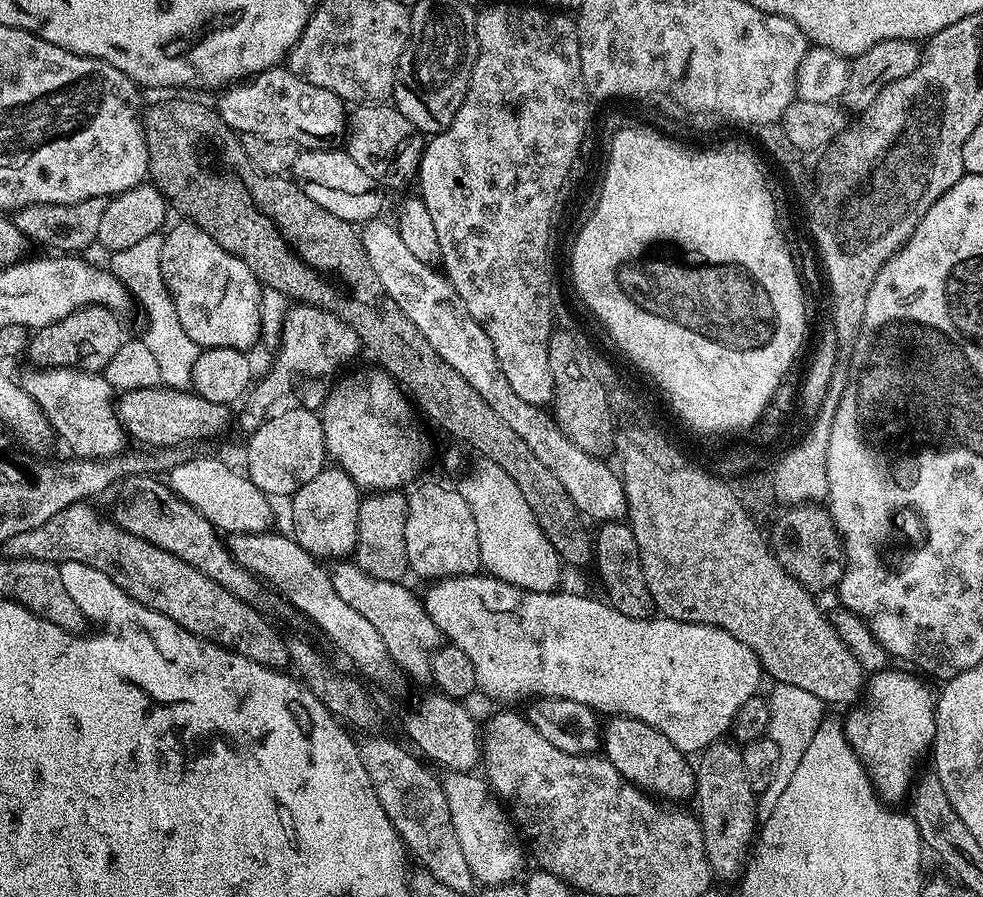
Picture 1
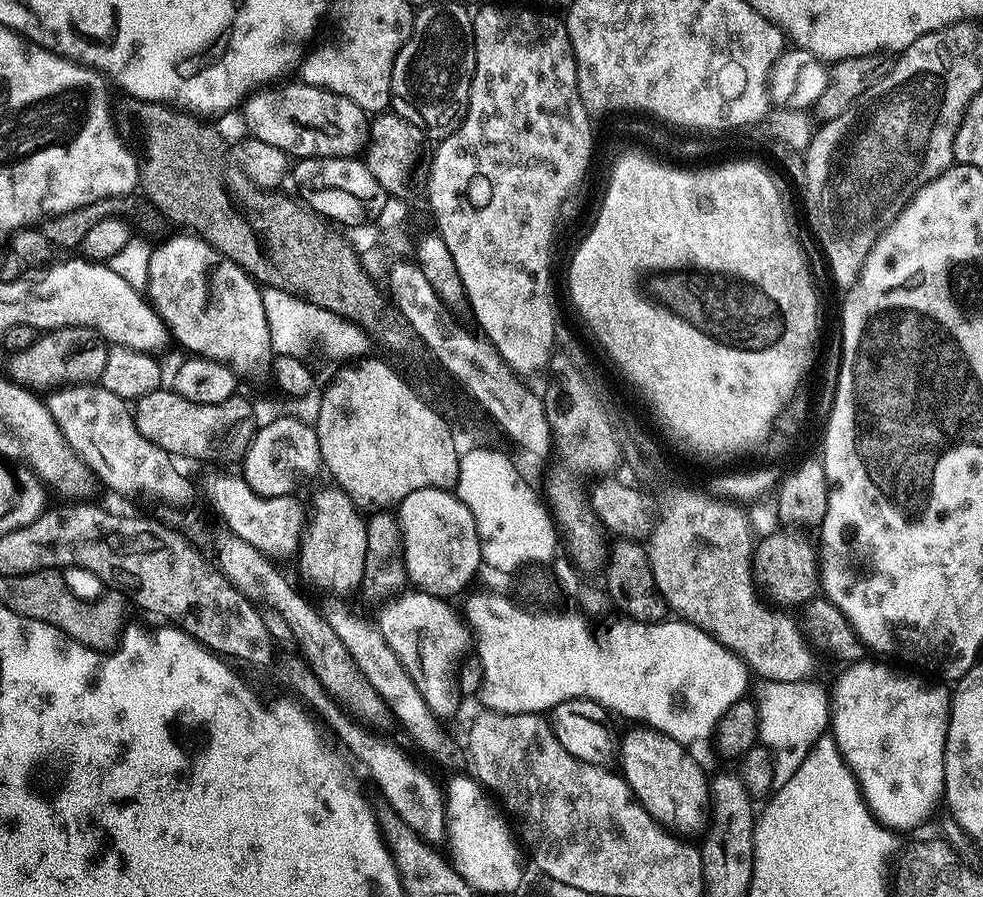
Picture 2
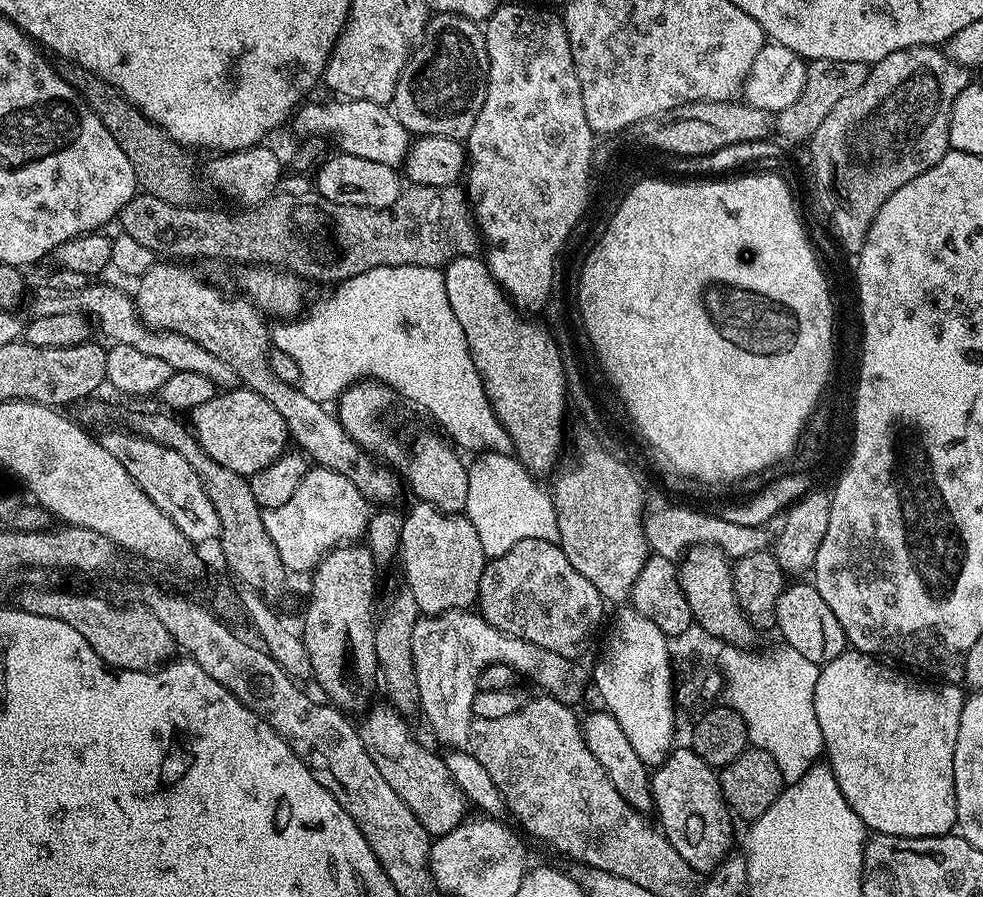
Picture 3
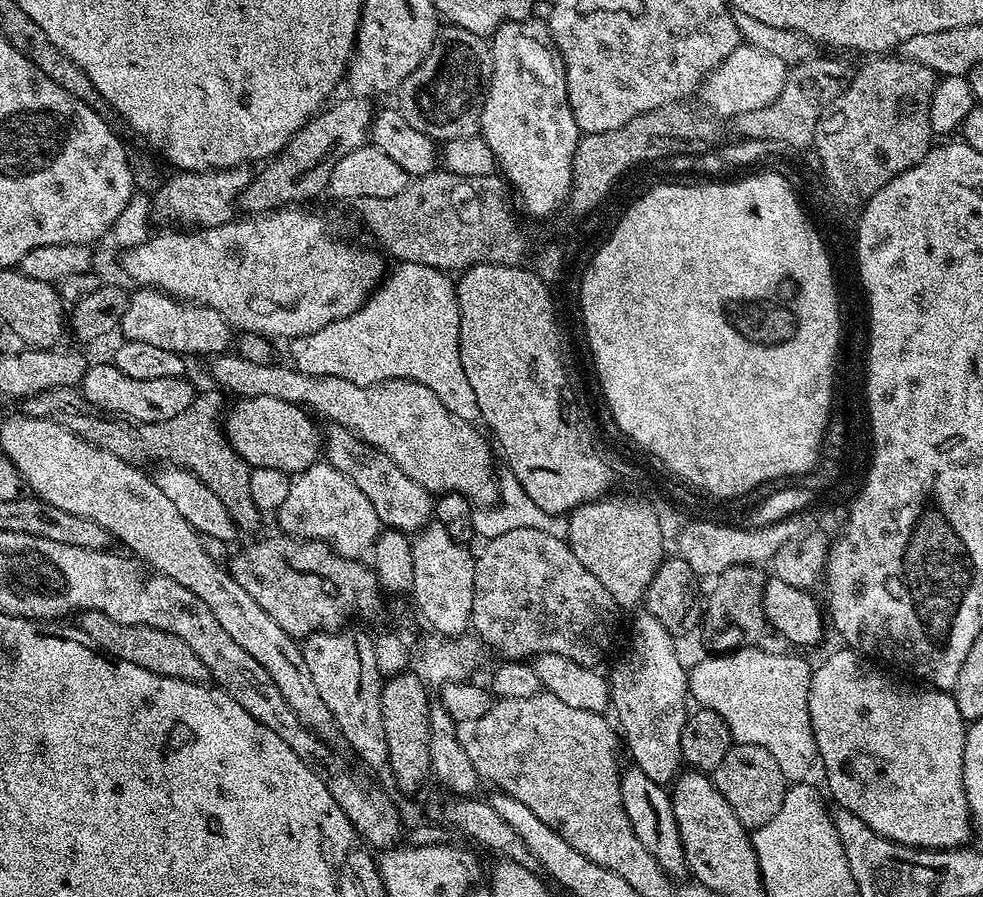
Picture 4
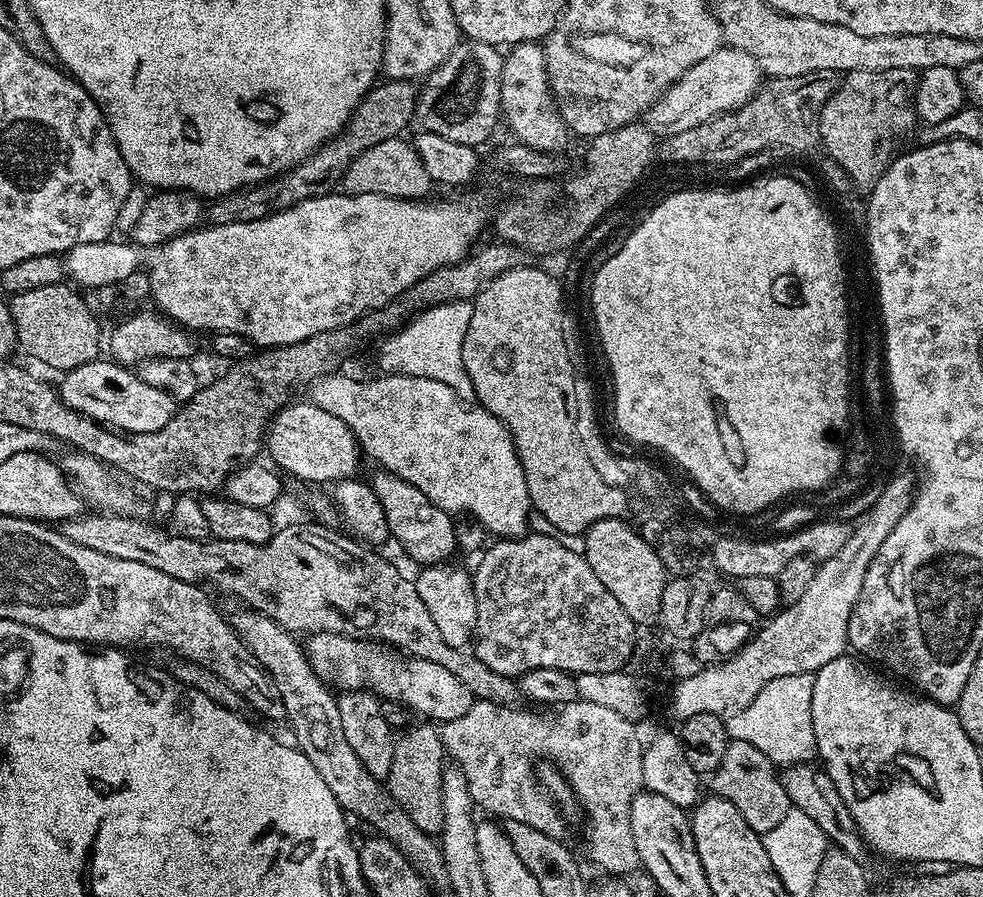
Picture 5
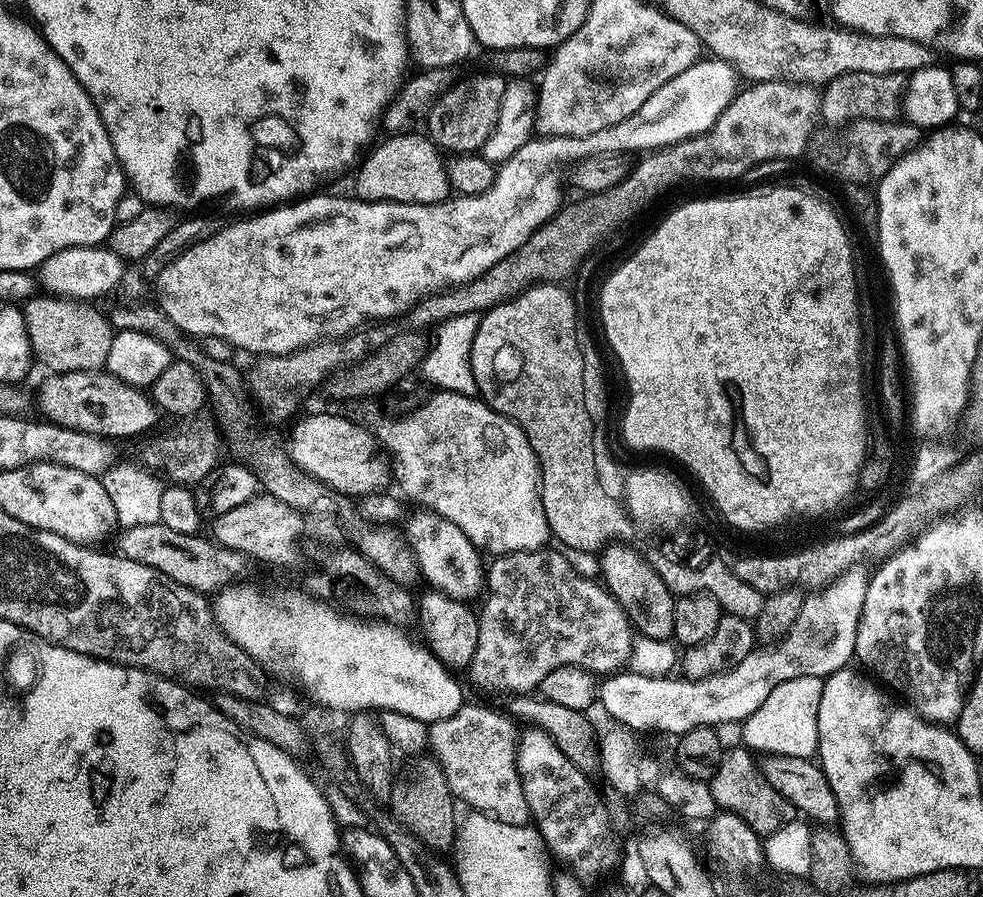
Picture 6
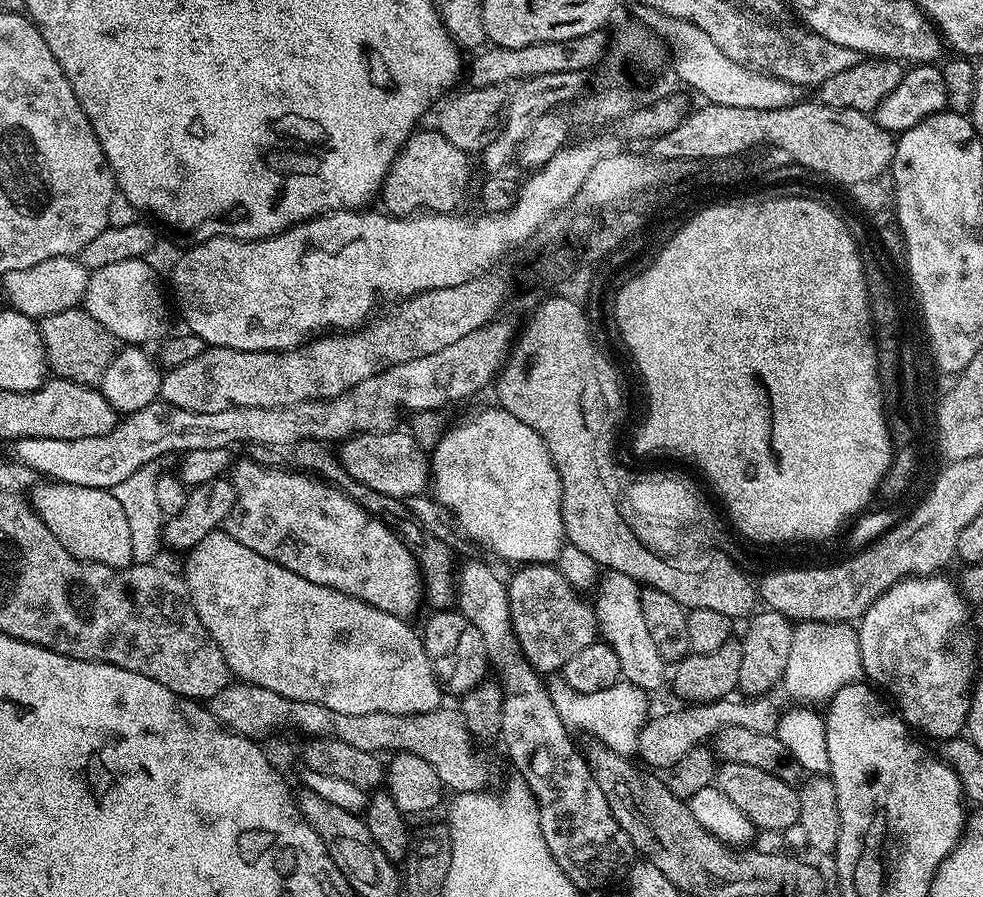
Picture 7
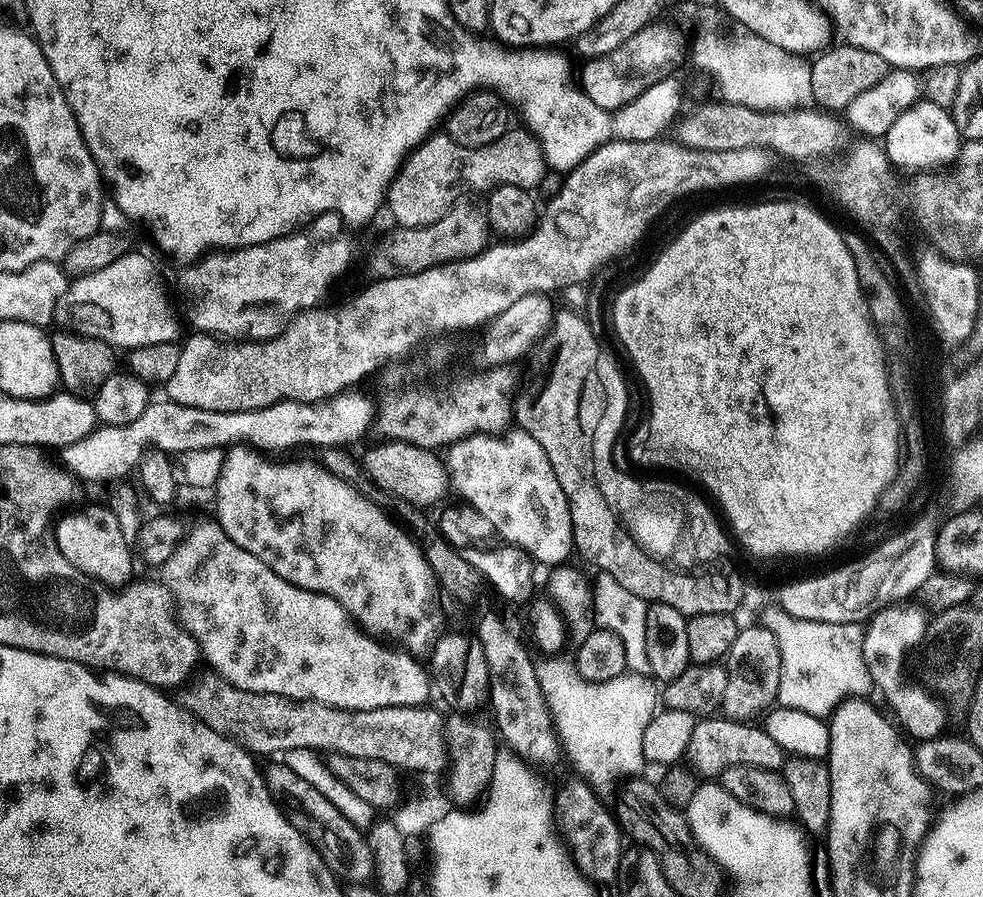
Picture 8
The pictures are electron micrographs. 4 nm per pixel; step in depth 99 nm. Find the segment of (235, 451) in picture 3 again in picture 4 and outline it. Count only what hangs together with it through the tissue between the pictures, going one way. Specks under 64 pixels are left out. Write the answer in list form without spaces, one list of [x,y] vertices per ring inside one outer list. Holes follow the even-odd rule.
[[[246,396],[237,399],[235,403],[237,404],[233,406],[232,413],[230,413],[231,408],[227,413],[229,416],[228,428],[226,424],[226,439],[250,469],[269,468],[297,474],[306,471],[317,462],[322,452],[322,432],[319,427],[316,429],[315,422],[317,421],[300,405],[282,402],[282,398],[266,398],[265,396]]]

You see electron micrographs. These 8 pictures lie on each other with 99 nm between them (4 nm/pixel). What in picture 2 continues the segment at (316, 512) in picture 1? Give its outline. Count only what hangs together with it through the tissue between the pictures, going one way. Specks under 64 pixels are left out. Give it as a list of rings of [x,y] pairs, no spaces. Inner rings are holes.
[[[335,486],[322,489],[320,513],[316,521],[312,520],[307,525],[298,551],[301,574],[314,587],[324,592],[333,592],[336,596],[348,596],[355,588],[357,591],[364,583],[367,529],[361,509],[342,489]]]

